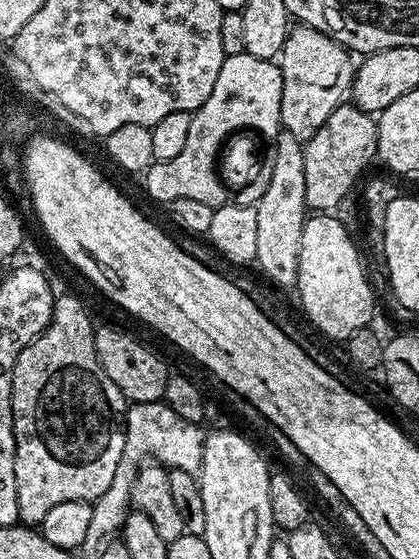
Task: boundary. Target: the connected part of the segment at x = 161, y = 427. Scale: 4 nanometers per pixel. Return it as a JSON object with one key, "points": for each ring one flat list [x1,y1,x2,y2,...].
{"points":[[162,400,137,402,127,407,124,455,118,464,118,472,114,472,114,480,110,480,110,488,101,498,96,499,93,505,88,533,89,543,107,543,124,525,124,518,130,509,130,497,136,472,147,459,144,458,147,454,157,454,160,457,157,458,159,465,165,468,185,470,191,474,199,471,206,437,205,431,202,432,200,429,197,423,182,420,182,416,178,416,178,412,174,412]]}

